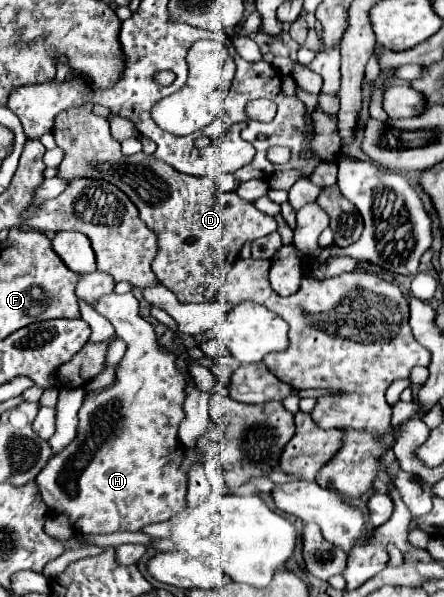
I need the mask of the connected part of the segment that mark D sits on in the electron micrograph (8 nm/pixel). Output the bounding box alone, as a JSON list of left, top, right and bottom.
[52,103,278,303]

